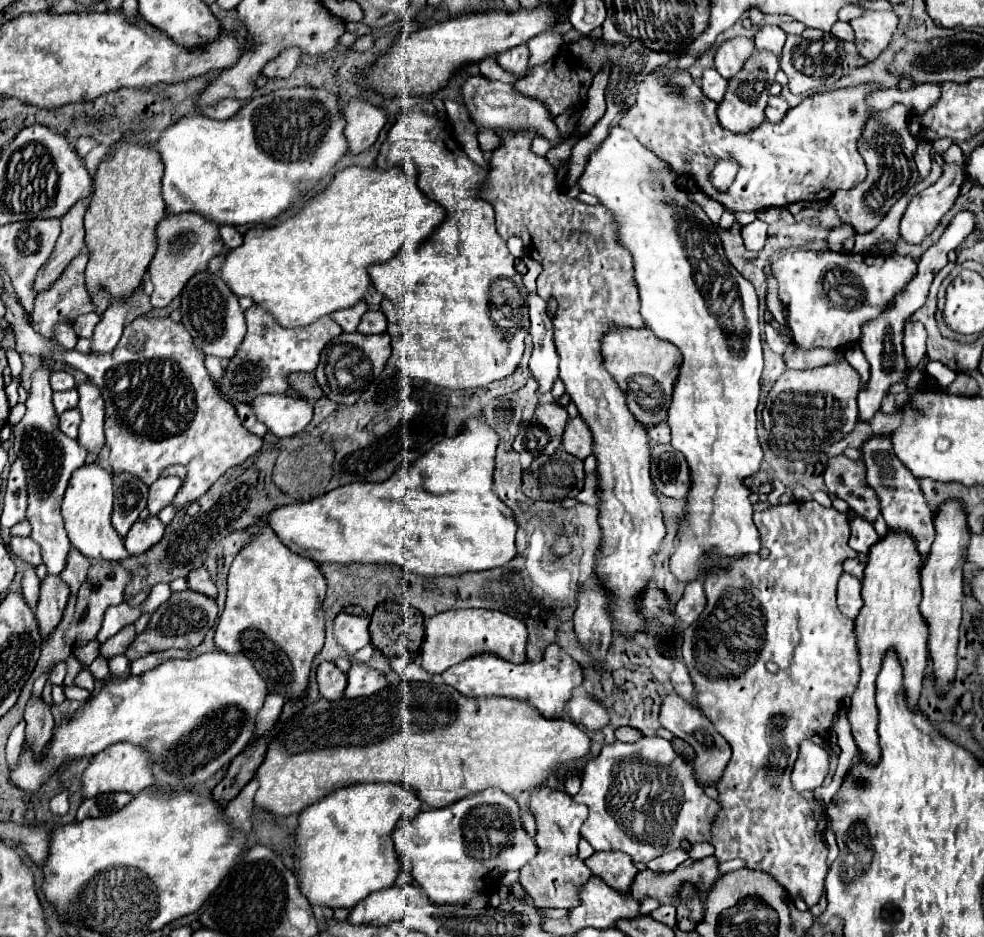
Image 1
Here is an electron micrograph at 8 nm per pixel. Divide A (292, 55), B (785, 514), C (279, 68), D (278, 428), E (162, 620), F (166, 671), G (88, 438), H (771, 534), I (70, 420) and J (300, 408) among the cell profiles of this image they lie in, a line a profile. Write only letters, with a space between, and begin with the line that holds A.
A C
B H
D J
E
F
G
I

